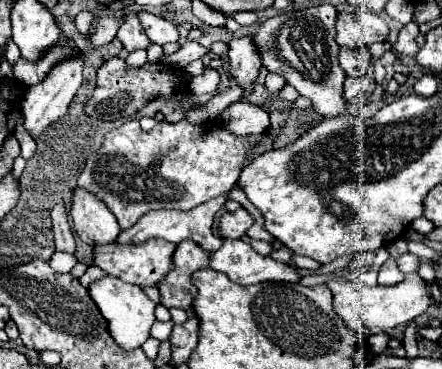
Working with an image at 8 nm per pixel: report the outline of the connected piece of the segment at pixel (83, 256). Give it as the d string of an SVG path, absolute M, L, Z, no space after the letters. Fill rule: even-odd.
M74 234L74 238L76 242L76 250L74 255L79 262L85 263L88 266L92 265L92 247L85 244L76 234Z

